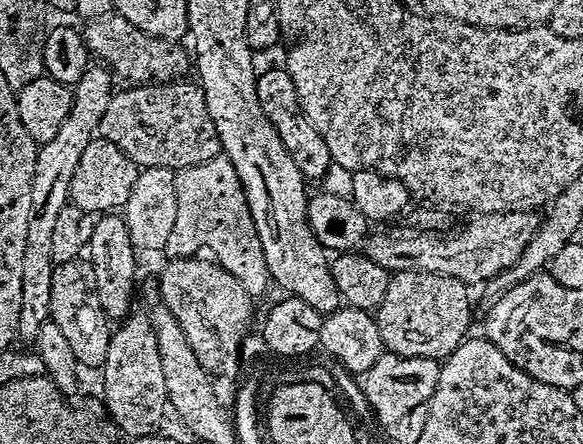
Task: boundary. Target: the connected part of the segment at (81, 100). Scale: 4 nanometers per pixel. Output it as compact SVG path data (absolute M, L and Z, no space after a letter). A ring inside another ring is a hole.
M92 65L87 68L84 77L74 85L68 117L57 130L56 137L39 148L33 185L35 196L40 197L40 202L36 207L40 213L46 213L50 201L54 201L54 199L60 201L62 211L70 203L72 175L80 163L80 156L87 149L91 140L95 138L99 123L103 120L104 113L113 97L112 77L102 67L105 66Z

